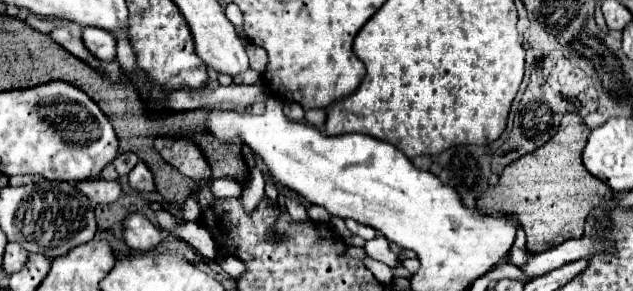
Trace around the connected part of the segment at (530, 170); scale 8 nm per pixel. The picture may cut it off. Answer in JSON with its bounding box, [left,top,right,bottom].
[480,114,614,254]

